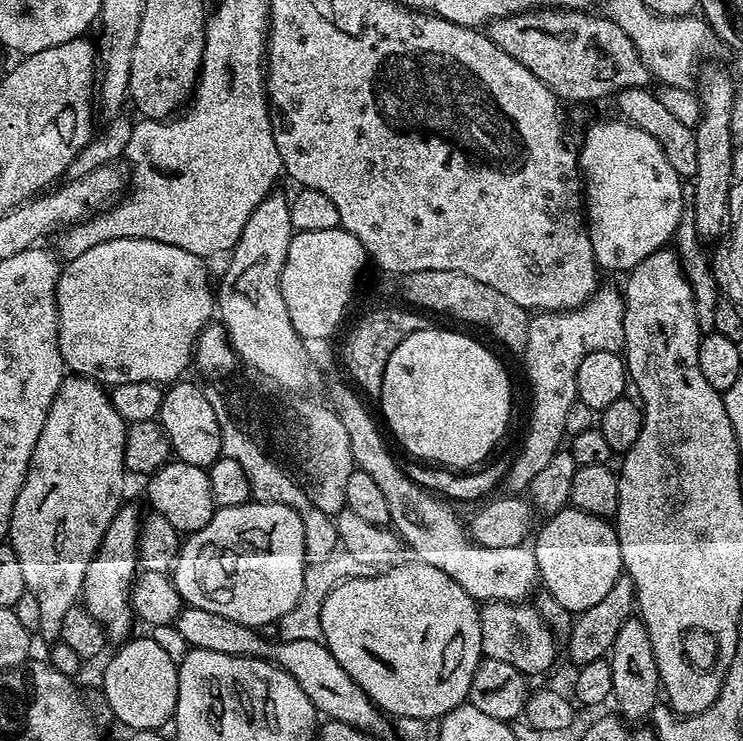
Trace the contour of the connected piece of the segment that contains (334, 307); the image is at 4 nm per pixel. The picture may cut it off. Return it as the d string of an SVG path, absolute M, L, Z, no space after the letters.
M341 227L296 232L293 235L280 285L290 322L305 342L324 340L335 334L336 327L352 300L352 291L356 288L356 279L364 264L366 265L366 253L363 246L358 238L354 238L354 234L345 232Z

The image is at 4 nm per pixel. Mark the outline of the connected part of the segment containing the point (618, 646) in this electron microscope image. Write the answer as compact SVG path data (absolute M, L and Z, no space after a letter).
M639 618L625 620L622 630L614 638L608 665L612 671L612 696L620 709L619 715L628 722L644 722L658 707L656 695L662 692L658 666L654 658L654 646L650 646L650 634Z

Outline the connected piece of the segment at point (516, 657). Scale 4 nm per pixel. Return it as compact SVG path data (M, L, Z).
M504 600L485 603L480 608L480 625L482 626L482 646L484 656L489 660L510 662L510 666L519 672L533 674L544 672L556 660L556 644L552 641L552 632L548 624L524 602L507 604Z

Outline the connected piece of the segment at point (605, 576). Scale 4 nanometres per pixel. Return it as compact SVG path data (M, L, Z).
M571 506L543 522L540 533L539 528L535 533L534 543L542 588L571 614L598 606L598 602L610 594L610 586L618 582L624 566L615 527L605 517L591 516Z

